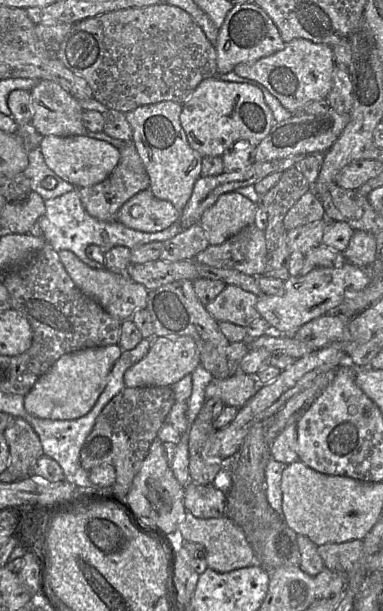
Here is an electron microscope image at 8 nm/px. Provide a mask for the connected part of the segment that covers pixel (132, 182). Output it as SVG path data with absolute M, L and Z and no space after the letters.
M118 163L105 180L79 190L82 205L92 217L101 221L116 221L122 205L149 187L150 179L146 172L136 173Z

